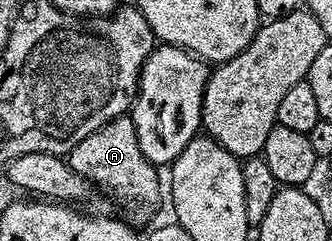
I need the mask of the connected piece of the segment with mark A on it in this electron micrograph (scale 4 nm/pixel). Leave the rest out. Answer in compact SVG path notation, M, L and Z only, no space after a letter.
M130 115L113 119L105 127L93 131L93 135L81 139L81 143L66 154L65 160L77 175L91 182L96 190L104 189L125 212L131 213L132 222L145 220L159 201L160 170L141 155Z

